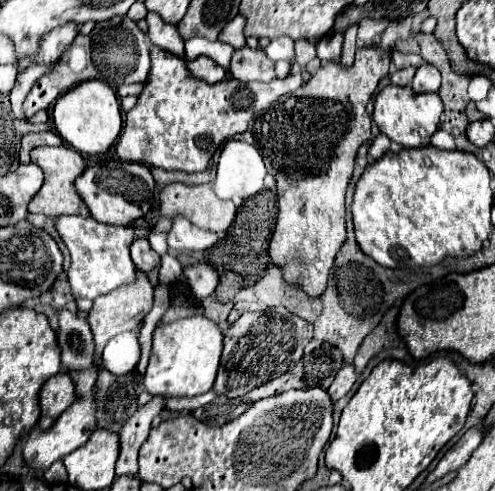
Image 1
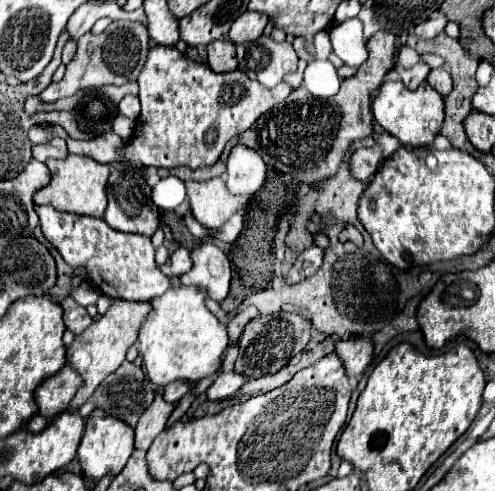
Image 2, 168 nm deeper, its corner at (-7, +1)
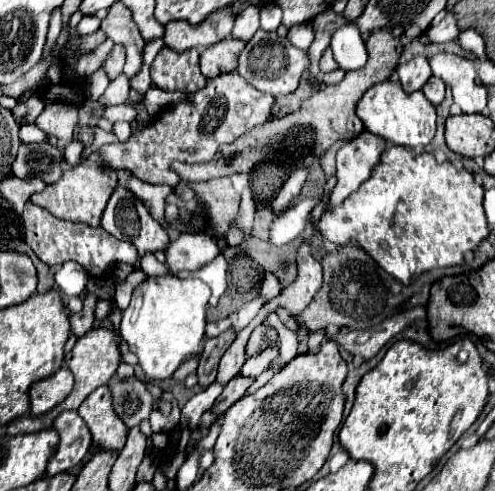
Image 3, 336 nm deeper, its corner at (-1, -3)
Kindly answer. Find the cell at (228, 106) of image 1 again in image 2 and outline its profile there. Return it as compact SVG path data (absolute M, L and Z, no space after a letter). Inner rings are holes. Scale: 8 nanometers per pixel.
M168 46L150 48L144 70L138 76L142 114L136 120L134 134L126 148L126 158L158 168L188 166L196 170L212 166L230 138L248 130L256 118L292 92L288 82L266 88L238 70L218 74L206 62L196 62L202 58L194 48L186 54Z

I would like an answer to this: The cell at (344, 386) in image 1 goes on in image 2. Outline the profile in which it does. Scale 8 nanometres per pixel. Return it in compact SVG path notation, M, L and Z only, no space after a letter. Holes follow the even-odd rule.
M352 338L336 342L336 354L342 360L348 378L358 378L372 360L372 342L370 338Z

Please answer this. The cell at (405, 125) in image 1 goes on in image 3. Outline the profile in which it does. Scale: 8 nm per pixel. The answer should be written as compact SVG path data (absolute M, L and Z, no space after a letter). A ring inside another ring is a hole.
M386 80L368 88L360 98L360 102L356 104L356 114L364 122L368 132L382 136L384 140L396 146L406 148L426 146L430 144L436 132L436 108L426 100L426 96L420 90L408 94L396 80Z

